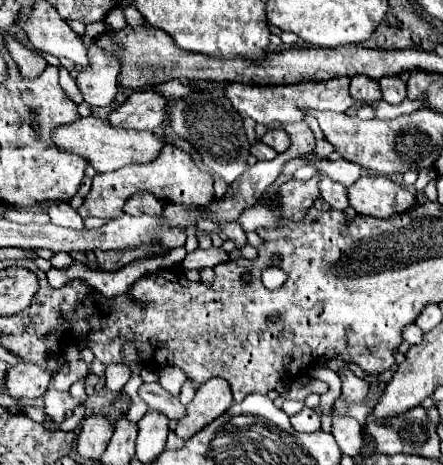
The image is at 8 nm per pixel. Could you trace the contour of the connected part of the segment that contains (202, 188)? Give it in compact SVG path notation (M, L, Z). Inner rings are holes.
M164 144L164 152L160 152L160 156L152 160L152 164L130 164L128 168L118 168L108 174L96 174L92 178L92 190L86 196L84 204L78 208L78 214L82 218L96 216L104 220L114 220L122 214L128 196L136 192L152 192L162 202L206 206L214 200L214 178L212 174L202 172L188 152L172 144Z

